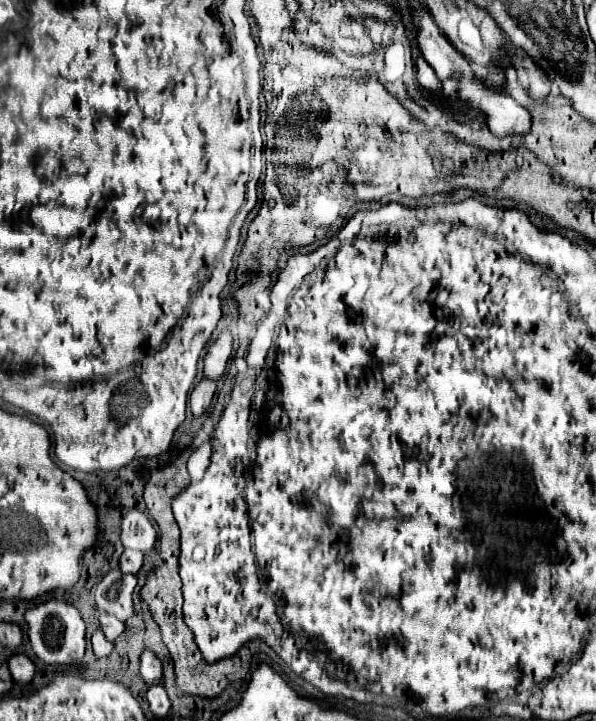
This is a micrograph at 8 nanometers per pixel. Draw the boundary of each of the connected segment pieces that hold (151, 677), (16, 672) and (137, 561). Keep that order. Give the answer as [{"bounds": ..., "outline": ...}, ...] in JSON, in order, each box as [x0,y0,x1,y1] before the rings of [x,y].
[{"bounds":[141,650,163,684],"outline":[[[145,650],[141,654],[141,676],[143,676],[143,680],[147,684],[153,684],[153,682],[157,682],[161,678],[161,674],[163,674],[161,660],[151,650]]]},{"bounds":[7,654,35,686],"outline":[[[13,654],[9,656],[7,660],[9,664],[9,672],[11,672],[11,678],[17,686],[25,686],[31,682],[33,674],[35,674],[35,664],[29,660],[29,656],[25,654]]]},{"bounds":[119,550,143,574],"outline":[[[125,550],[119,558],[119,568],[121,568],[121,572],[127,572],[127,574],[137,574],[141,564],[143,564],[143,552]]]}]

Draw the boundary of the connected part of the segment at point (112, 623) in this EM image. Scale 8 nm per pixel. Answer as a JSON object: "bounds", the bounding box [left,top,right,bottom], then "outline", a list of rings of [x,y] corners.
{"bounds":[99,614,125,642],"outline":[[[101,614],[99,622],[101,622],[101,630],[103,630],[103,634],[109,642],[113,642],[125,630],[125,624],[121,620],[117,620],[115,616],[111,616],[111,614]]]}

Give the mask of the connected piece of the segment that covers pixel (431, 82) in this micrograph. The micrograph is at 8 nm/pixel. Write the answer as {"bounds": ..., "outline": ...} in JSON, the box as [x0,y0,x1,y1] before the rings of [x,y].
{"bounds":[417,56,441,94],"outline":[[[419,56],[419,60],[417,60],[417,80],[425,90],[431,90],[435,94],[441,92],[441,82],[439,82],[439,78],[435,78],[435,72],[431,70],[431,66],[425,64],[423,56]]]}

